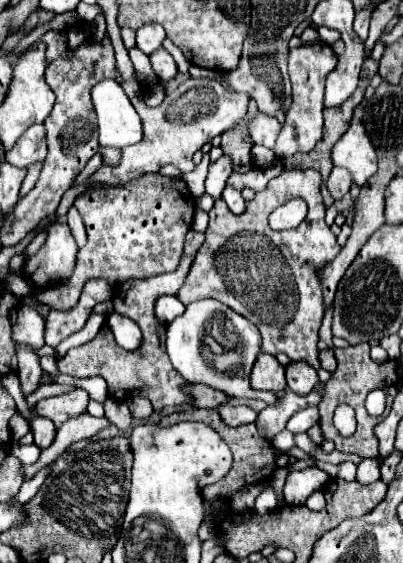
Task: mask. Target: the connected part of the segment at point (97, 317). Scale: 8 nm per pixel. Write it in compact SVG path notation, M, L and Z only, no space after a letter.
M91 314L85 326L78 332L72 334L63 340L55 348L55 358L61 360L69 349L75 346L81 346L93 340L106 322L106 317L102 314Z

